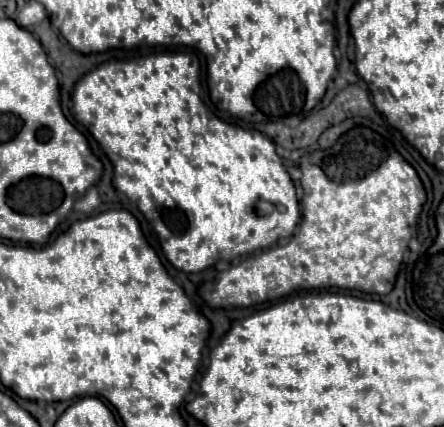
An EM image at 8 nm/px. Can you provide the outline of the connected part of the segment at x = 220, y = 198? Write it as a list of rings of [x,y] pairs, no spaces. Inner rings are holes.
[[[164,53],[164,55],[140,57],[136,61],[108,61],[108,63],[100,65],[98,69],[90,71],[88,75],[84,75],[76,83],[76,89],[72,93],[76,119],[94,135],[94,139],[100,143],[104,153],[114,163],[114,187],[138,203],[138,209],[144,213],[144,217],[150,221],[156,235],[160,237],[162,251],[164,251],[166,259],[176,269],[188,271],[188,273],[198,273],[198,271],[212,267],[216,261],[230,261],[230,259],[254,253],[256,249],[270,247],[278,239],[290,237],[294,233],[300,217],[302,217],[296,187],[294,187],[294,183],[292,183],[292,179],[290,179],[290,175],[282,163],[282,157],[276,153],[274,141],[256,129],[248,131],[248,129],[236,127],[232,123],[226,123],[220,117],[212,119],[212,113],[210,113],[210,127],[208,127],[208,107],[200,99],[200,89],[202,87],[200,87],[200,61],[198,61],[198,57],[190,55],[190,53]]]

